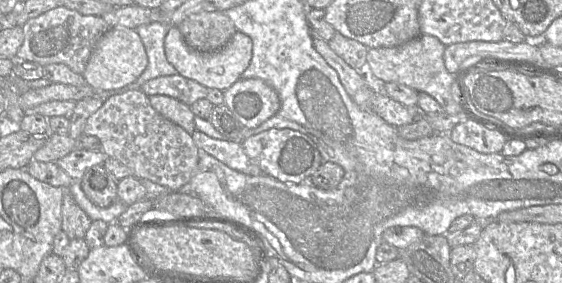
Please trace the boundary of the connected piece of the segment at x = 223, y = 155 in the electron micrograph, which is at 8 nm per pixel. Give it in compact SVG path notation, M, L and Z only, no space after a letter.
M195 130L191 136L199 150L204 150L231 169L250 176L265 175L246 155L241 143L214 139L198 130Z

